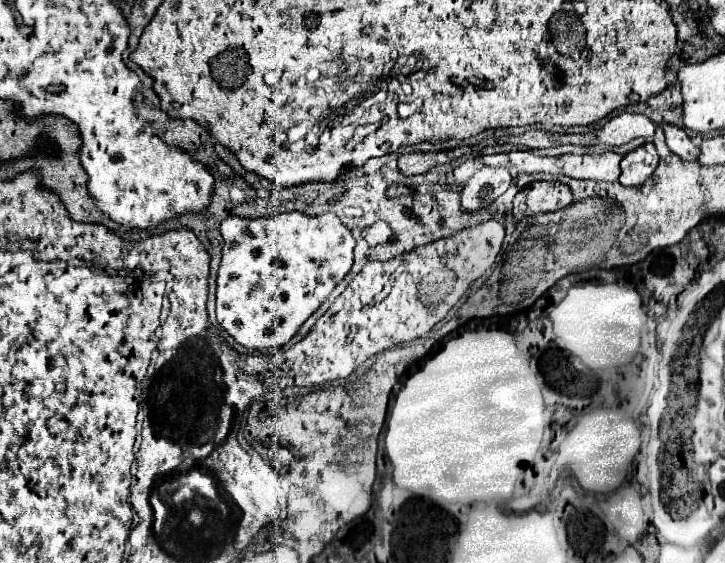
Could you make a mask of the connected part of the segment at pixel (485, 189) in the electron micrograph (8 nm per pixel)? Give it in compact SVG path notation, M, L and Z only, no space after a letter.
M483 167L463 187L461 207L465 211L485 209L491 201L503 195L511 185L511 173L507 167Z

